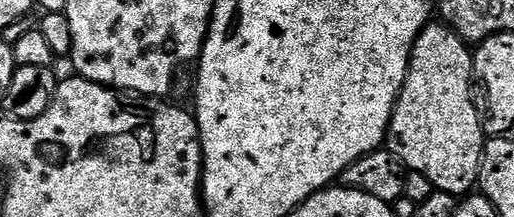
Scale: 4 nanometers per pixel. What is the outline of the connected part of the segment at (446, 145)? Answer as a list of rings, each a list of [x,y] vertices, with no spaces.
[[[432,21],[424,28],[424,32],[417,37],[412,46],[412,60],[408,62],[408,76],[404,82],[404,88],[400,91],[400,96],[396,99],[396,108],[392,114],[392,120],[388,126],[388,137],[386,140],[387,150],[393,151],[398,158],[404,162],[409,171],[423,173],[429,181],[432,182],[433,188],[438,191],[445,191],[448,195],[464,197],[477,186],[480,178],[480,167],[484,163],[484,144],[486,136],[484,133],[484,124],[480,121],[480,110],[476,107],[474,98],[474,80],[472,78],[472,57],[474,51],[469,44],[465,43],[458,33],[454,33],[443,22]]]

